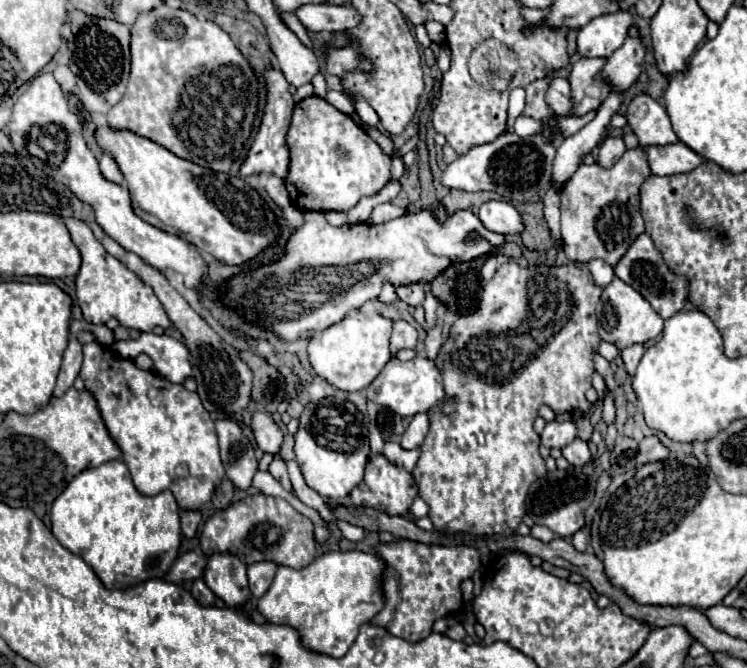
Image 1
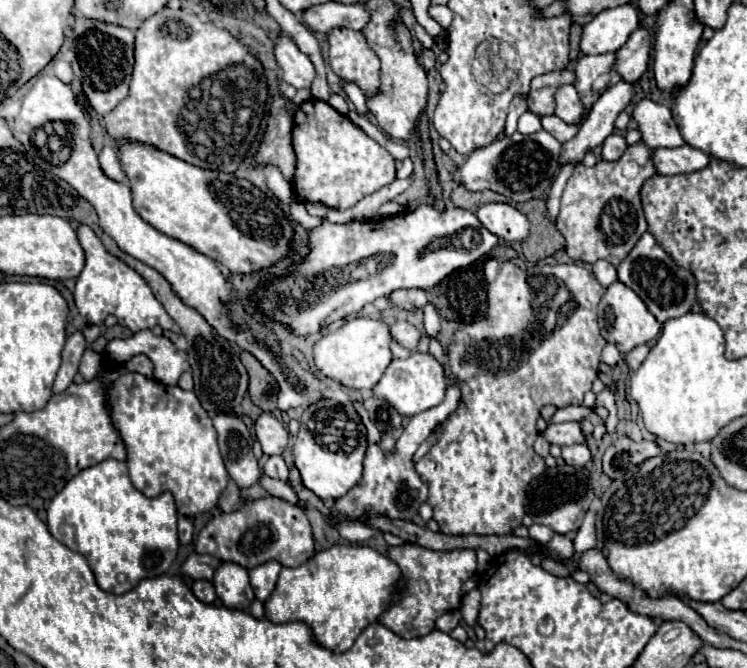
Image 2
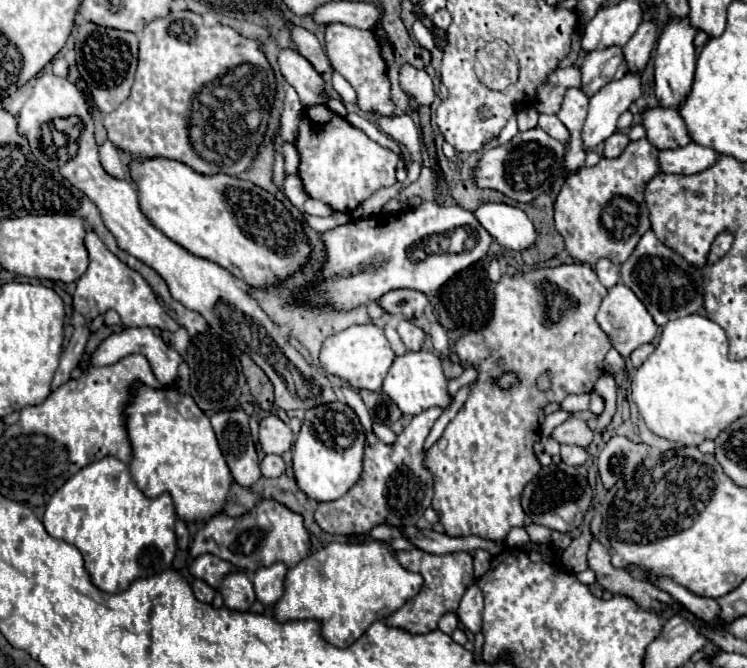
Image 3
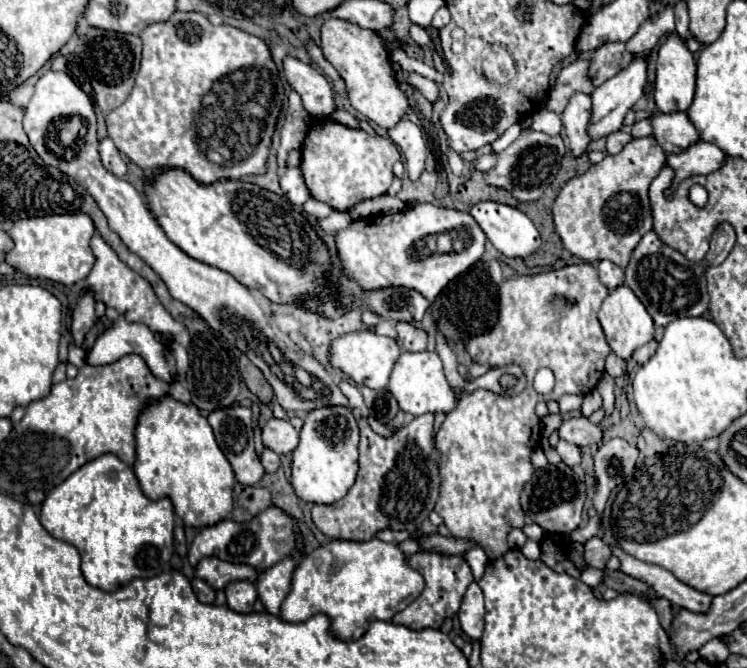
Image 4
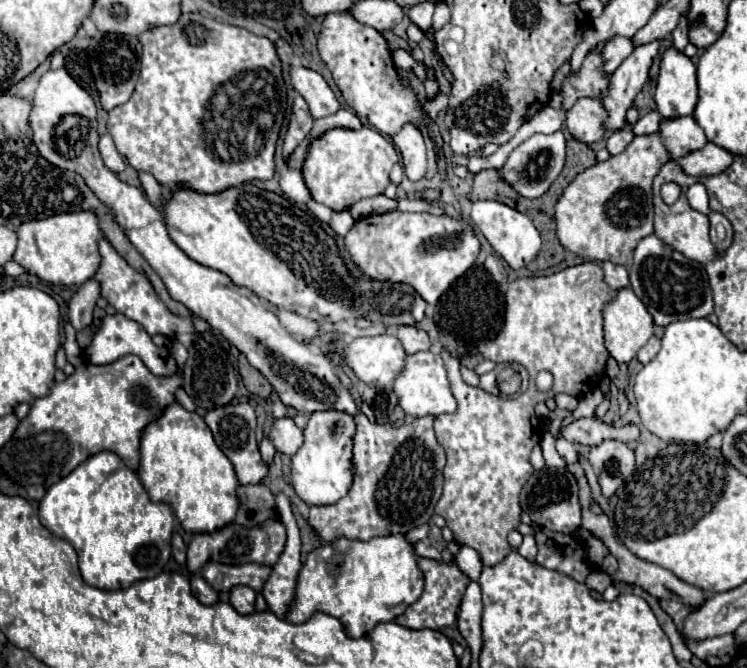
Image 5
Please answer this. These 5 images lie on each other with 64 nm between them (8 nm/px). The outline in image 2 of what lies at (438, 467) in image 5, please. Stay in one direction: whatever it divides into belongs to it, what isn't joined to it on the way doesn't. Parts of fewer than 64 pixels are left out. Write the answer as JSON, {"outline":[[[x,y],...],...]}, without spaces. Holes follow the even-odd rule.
{"outline":[[[460,384],[448,388],[448,394],[446,394],[442,404],[438,404],[436,408],[430,408],[426,412],[420,412],[410,420],[410,424],[404,428],[400,440],[396,442],[394,452],[384,452],[378,444],[370,444],[368,452],[366,452],[366,458],[364,458],[362,482],[356,484],[350,490],[350,494],[336,500],[336,504],[332,508],[332,514],[344,516],[348,520],[360,520],[362,514],[366,514],[366,512],[368,514],[382,514],[382,516],[388,516],[392,520],[396,520],[396,518],[414,520],[418,516],[420,502],[424,502],[428,498],[428,488],[420,480],[420,476],[414,472],[412,454],[430,436],[430,432],[436,428],[436,424],[446,420],[456,410],[458,400],[460,400]]]}

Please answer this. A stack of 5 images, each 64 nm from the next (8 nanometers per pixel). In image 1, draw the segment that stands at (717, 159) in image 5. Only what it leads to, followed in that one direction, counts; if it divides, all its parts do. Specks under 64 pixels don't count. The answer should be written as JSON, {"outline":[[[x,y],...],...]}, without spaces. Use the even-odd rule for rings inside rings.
{"outline":[[[682,142],[666,144],[666,146],[648,146],[648,148],[644,148],[644,154],[650,164],[652,174],[656,174],[656,176],[690,172],[704,162],[702,156],[698,156],[694,150],[690,150]]]}

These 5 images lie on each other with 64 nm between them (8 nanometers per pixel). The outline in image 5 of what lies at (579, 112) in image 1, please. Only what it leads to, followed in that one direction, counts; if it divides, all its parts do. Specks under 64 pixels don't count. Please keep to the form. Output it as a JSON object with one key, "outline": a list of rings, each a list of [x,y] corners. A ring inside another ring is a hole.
{"outline":[[[616,36],[612,40],[608,40],[604,46],[602,46],[602,56],[604,56],[604,74],[614,74],[614,70],[632,54],[634,50],[634,44],[630,38],[624,38],[624,36]]]}

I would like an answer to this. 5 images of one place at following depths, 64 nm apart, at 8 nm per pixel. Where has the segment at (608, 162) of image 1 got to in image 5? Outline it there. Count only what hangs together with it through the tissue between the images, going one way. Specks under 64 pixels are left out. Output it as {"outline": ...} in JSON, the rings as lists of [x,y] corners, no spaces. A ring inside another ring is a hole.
{"outline":[[[628,128],[616,130],[616,132],[608,134],[608,146],[606,148],[610,154],[620,154],[632,142],[632,138],[634,138],[632,130],[628,130]]]}

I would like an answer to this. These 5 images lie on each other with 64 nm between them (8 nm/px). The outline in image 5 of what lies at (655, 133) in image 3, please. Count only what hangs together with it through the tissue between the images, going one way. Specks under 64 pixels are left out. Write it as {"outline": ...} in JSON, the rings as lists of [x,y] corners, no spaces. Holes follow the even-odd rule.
{"outline":[[[680,116],[672,120],[662,118],[658,132],[674,160],[682,158],[688,152],[700,150],[708,142],[702,128],[696,124],[692,116]]]}

